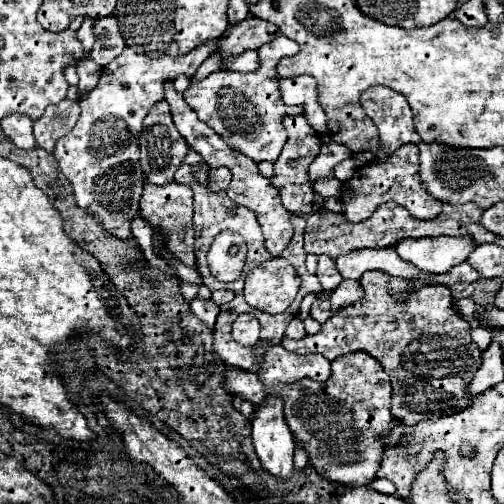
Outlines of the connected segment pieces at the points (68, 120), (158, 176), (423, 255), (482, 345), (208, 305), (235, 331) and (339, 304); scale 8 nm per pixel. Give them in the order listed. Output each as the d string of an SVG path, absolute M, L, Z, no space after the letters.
M66 98L60 104L48 106L46 112L40 116L40 120L34 122L36 144L46 152L52 152L58 138L62 138L74 128L78 116L80 116L80 106L74 100Z
M166 100L156 102L150 112L144 118L144 126L140 132L140 166L144 170L144 176L148 182L164 186L168 182L174 180L174 172L182 166L182 160L188 152L188 144L186 140L180 136L180 132L176 130L172 116L170 116L170 106Z
M436 236L436 238L410 238L394 246L398 256L406 262L412 262L424 272L444 274L450 268L462 264L468 254L476 248L474 238L468 236Z
M482 326L474 328L474 330L472 330L472 340L478 344L480 350L486 350L486 348L490 346L490 342L492 342L490 330L488 330L488 328L482 328Z
M194 298L194 300L190 302L190 308L192 308L192 312L196 314L196 318L200 318L202 322L206 322L210 328L214 326L216 316L218 316L218 312L220 312L220 306L218 306L218 304L214 304L212 300L200 300L200 298Z
M240 314L232 326L232 338L242 346L254 346L258 342L260 324L252 314Z
M342 280L340 286L334 292L334 302L332 302L332 312L338 312L340 308L354 304L358 298L362 298L362 286L358 280Z

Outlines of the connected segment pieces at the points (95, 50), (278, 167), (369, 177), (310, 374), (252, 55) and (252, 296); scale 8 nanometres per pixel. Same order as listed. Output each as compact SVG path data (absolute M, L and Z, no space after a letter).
M114 16L98 18L94 26L94 36L96 36L96 42L90 50L90 58L98 66L106 66L108 62L112 62L112 58L120 56L122 50L126 48L126 42L118 30L118 22Z
M288 116L282 120L282 124L288 130L288 142L274 164L274 178L270 178L270 182L280 190L282 204L286 210L300 216L310 216L314 210L314 202L312 202L314 192L312 192L312 182L308 182L308 166L320 153L320 138L302 116Z
M416 144L400 146L386 162L374 160L366 166L360 166L356 174L342 184L344 214L354 224L368 220L376 212L376 208L388 200L394 200L396 204L404 206L414 218L420 218L420 220L436 218L442 212L442 202L432 198L432 194L428 194L428 190L424 188L420 180L420 160L418 160Z
M258 344L258 350L266 350L262 368L258 370L258 378L266 386L294 384L304 378L326 382L330 378L330 362L320 354L300 356L278 344L270 348L268 344Z
M244 52L240 56L234 56L228 64L228 70L236 70L236 72L252 72L260 66L260 58L258 52Z
M272 258L248 272L244 298L256 310L280 314L296 298L300 284L300 276L288 260Z

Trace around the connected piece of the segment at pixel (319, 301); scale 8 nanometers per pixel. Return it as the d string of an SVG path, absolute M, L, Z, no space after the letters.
M316 298L314 304L312 304L312 310L310 310L310 316L316 322L324 324L332 316L332 312L330 312L330 300L328 298Z

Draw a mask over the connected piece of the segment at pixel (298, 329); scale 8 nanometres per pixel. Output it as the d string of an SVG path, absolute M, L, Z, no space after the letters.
M294 318L294 320L288 324L288 328L286 328L286 336L288 336L288 338L296 338L296 340L300 340L300 338L306 336L304 326L302 326L302 322L300 322L298 318Z

